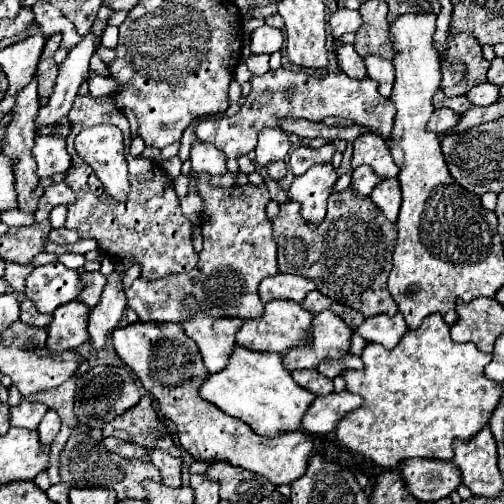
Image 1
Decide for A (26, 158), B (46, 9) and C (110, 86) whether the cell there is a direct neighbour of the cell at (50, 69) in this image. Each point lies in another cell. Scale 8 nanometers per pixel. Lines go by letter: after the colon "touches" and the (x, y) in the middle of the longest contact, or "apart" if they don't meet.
A: touches (37, 92)
B: touches (60, 37)
C: apart

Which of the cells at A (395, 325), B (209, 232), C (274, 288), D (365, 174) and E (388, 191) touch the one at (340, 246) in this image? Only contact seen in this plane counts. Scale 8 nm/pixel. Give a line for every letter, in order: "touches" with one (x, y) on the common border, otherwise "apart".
A: touches (380, 313)
B: touches (276, 246)
C: touches (300, 275)
D: touches (358, 194)
E: touches (381, 210)

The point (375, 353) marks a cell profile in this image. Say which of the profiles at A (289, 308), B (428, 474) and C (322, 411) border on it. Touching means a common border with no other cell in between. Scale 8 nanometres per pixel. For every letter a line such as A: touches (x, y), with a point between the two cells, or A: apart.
A: apart
B: touches (423, 457)
C: touches (348, 411)

